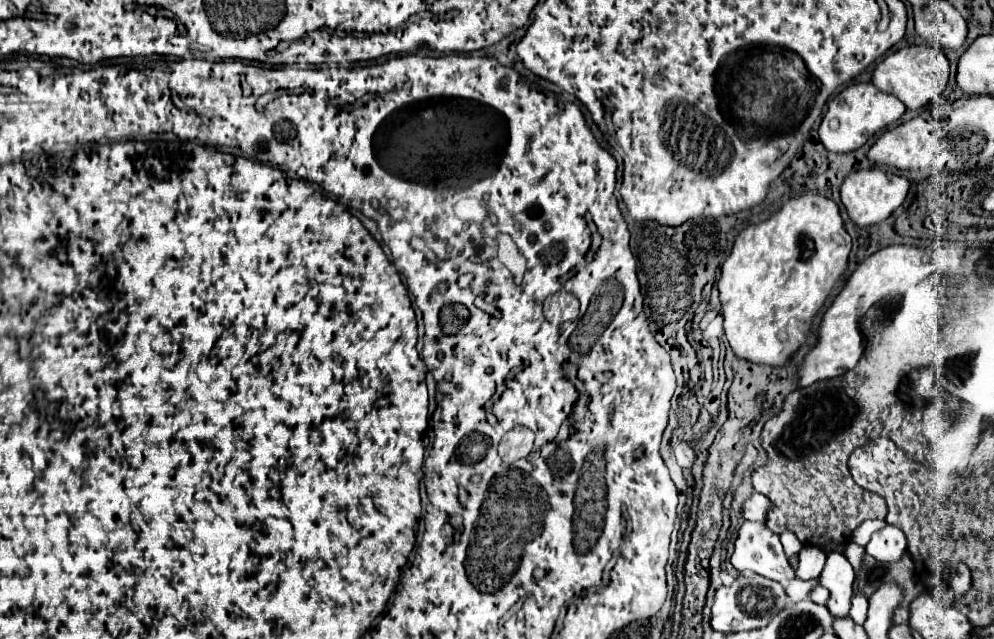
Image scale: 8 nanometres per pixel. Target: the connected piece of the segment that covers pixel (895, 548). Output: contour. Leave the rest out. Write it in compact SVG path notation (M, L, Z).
M885 527L871 535L867 543L867 553L877 561L899 561L907 551L907 539L899 527Z

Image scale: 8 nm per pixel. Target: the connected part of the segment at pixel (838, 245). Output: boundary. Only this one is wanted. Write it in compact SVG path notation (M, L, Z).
M815 193L793 197L781 207L779 213L769 217L765 223L751 225L739 231L733 251L721 267L719 279L725 335L733 353L751 363L785 367L801 349L801 345L805 345L815 315L823 311L823 307L835 297L839 281L849 267L849 253L851 237L843 227L839 207L831 199Z

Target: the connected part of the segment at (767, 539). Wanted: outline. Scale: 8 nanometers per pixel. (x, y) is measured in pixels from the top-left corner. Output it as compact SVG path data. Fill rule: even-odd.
M745 521L741 525L731 565L739 571L751 571L779 583L797 577L783 551L779 535L769 531L763 523Z

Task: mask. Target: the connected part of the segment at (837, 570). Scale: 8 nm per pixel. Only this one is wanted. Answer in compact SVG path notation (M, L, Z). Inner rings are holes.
M829 553L827 563L821 571L821 585L831 591L831 599L827 601L827 609L835 617L849 617L849 599L851 599L851 583L853 583L853 567L847 563L843 553Z

